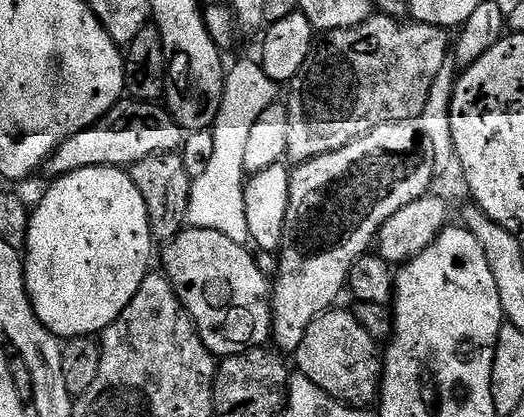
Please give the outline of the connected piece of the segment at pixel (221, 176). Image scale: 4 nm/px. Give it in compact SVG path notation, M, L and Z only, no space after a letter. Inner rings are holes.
M245 59L233 68L228 68L225 75L225 88L222 91L222 104L219 105L217 119L211 126L214 137L214 152L204 174L192 180L189 189L189 204L185 214L186 224L199 229L215 229L231 241L248 244L247 207L245 188L247 174L244 169L244 153L251 129L259 115L278 102L279 84L267 77L260 62Z

